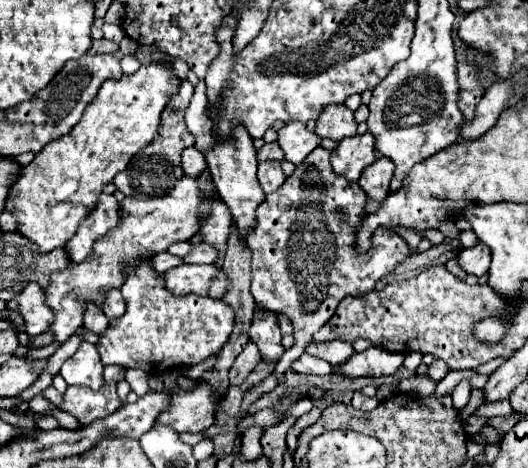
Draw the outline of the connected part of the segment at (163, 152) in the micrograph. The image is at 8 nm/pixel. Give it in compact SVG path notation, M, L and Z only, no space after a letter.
M182 80L178 92L170 98L170 102L162 112L158 136L150 142L150 146L144 146L138 154L134 154L128 168L114 178L114 186L122 194L130 198L156 198L160 194L168 194L168 190L172 190L176 180L184 176L184 170L180 166L180 154L186 146L194 144L192 134L188 134L188 128L184 126L184 110L188 108L192 92L194 92L194 86L188 80Z

